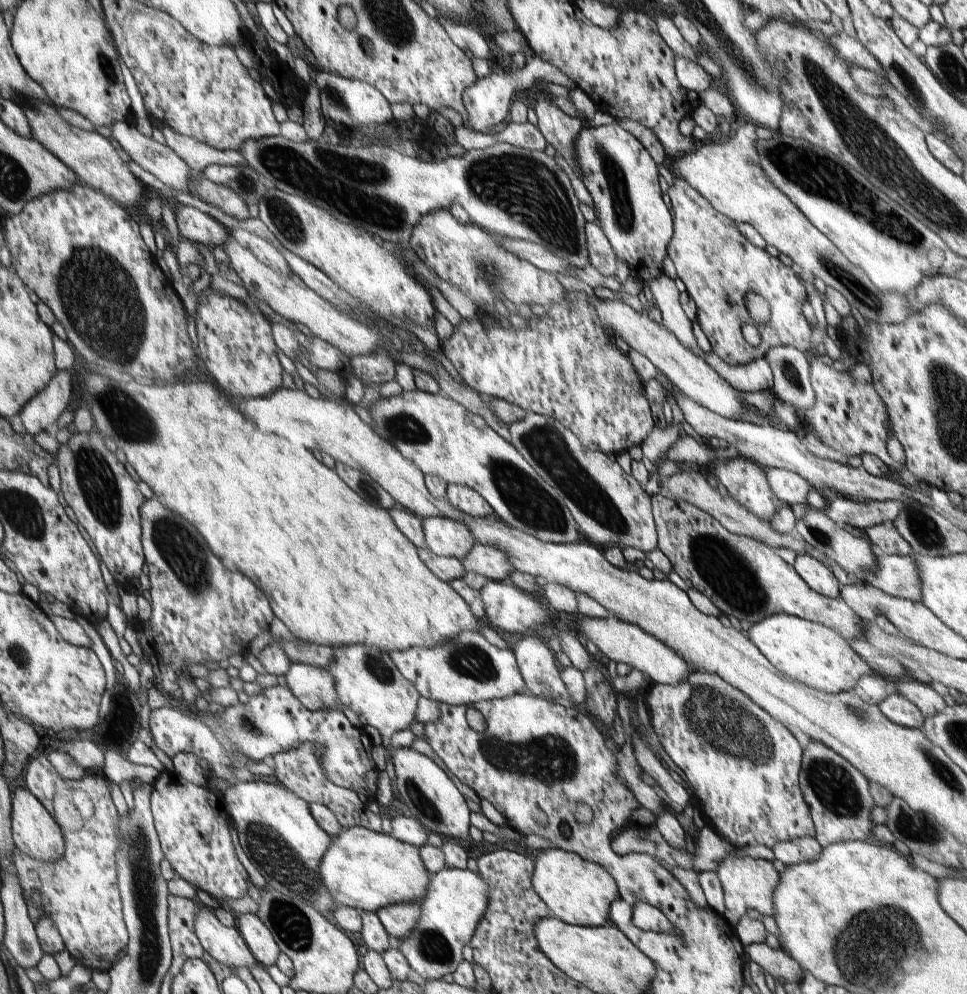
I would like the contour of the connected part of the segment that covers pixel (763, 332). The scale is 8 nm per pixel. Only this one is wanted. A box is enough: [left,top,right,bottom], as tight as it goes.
[667,176,811,366]

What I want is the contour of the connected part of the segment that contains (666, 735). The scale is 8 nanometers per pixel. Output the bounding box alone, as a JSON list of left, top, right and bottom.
[641,672,815,850]

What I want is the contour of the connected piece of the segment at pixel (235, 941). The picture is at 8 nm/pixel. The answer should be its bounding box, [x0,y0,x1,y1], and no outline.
[195,906,257,968]

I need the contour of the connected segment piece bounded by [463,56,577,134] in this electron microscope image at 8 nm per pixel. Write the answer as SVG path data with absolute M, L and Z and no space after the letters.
M527 58L525 66L521 70L505 70L505 72L489 72L485 78L479 78L473 86L469 86L463 94L463 104L467 110L467 120L465 126L469 126L473 132L481 132L481 134L489 134L491 126L499 124L505 120L505 116L509 116L509 106L511 106L511 96L515 94L517 88L533 88L537 86L537 82L543 84L555 84L561 88L567 88L569 92L575 90L575 82L571 82L571 78L567 78L559 68L551 66L549 62L541 60L541 58Z

